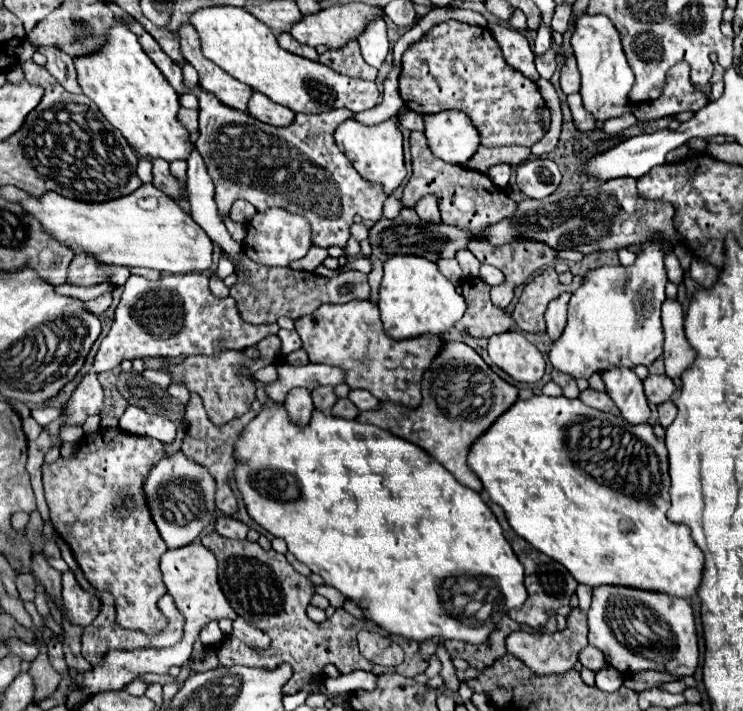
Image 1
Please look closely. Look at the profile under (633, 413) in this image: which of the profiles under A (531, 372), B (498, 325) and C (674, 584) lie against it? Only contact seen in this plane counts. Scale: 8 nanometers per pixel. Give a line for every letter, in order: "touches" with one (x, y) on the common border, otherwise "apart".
A: apart
B: apart
C: touches (634, 424)

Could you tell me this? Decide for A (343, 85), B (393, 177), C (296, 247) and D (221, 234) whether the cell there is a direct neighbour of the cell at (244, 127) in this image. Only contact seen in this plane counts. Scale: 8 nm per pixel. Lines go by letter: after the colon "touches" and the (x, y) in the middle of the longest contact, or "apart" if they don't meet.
A: touches (326, 110)
B: touches (351, 162)
C: touches (292, 213)
D: touches (211, 180)

